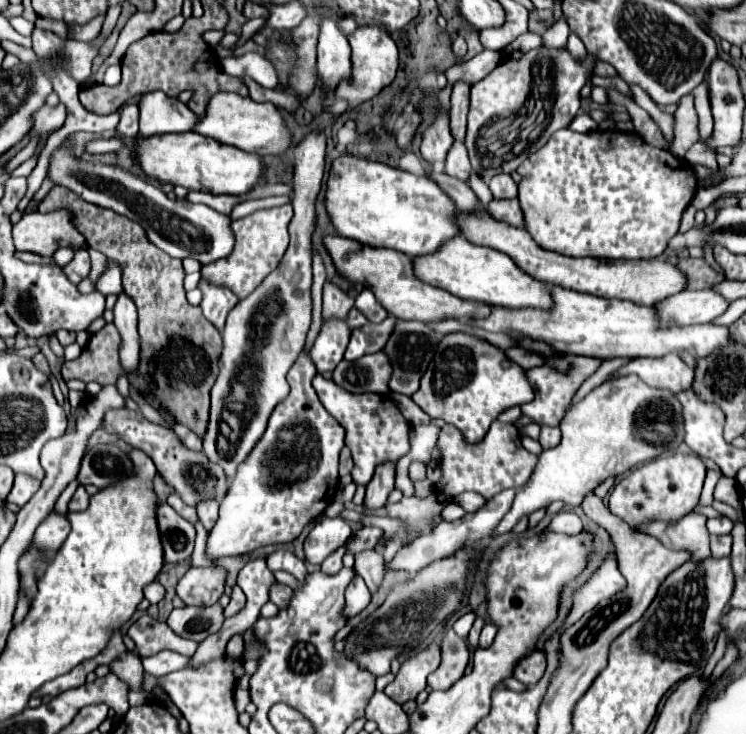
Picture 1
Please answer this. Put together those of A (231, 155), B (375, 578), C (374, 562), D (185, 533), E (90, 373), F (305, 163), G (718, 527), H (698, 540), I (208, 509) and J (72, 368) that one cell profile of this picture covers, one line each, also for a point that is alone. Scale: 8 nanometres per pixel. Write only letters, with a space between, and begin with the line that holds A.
A
B C
D
E J
F
G
H
I

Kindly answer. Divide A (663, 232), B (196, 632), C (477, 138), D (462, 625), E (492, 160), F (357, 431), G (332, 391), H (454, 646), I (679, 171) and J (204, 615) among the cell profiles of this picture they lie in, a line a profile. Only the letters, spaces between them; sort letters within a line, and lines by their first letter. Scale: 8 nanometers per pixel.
A I
B J
C E
D
F G
H

